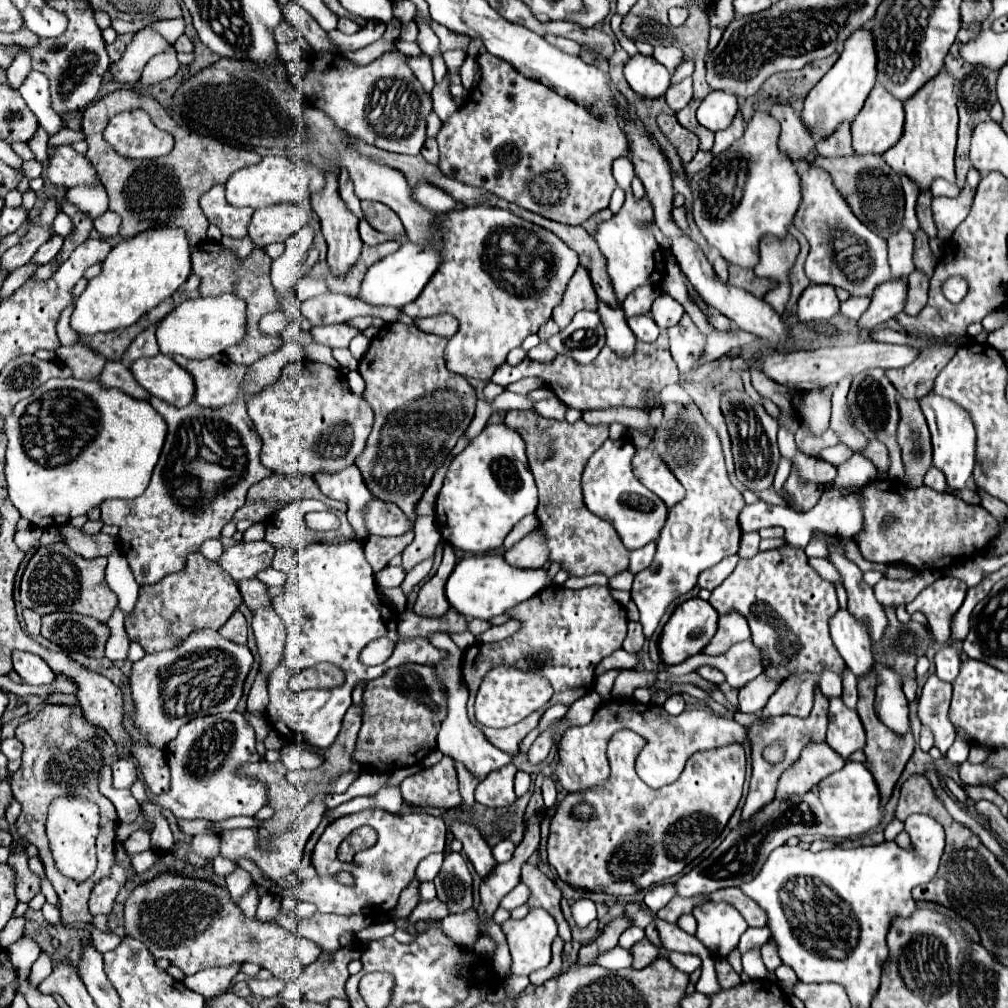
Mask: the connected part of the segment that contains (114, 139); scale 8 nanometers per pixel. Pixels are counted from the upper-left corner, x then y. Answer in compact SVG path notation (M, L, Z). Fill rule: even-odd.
M141 109L115 115L105 129L105 139L129 159L153 159L173 149L173 137L157 129Z

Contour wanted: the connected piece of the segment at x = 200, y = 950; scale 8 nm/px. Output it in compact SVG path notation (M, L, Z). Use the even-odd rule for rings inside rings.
M169 873L135 887L125 903L123 927L127 937L139 939L151 955L169 959L171 965L179 967L185 975L233 961L253 961L287 983L297 979L303 971L303 965L295 957L297 937L293 933L277 923L247 919L231 901L227 889L197 879ZM249 937L253 937L255 943L249 943Z

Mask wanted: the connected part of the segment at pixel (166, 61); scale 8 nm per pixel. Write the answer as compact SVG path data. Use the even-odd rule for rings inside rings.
M173 45L167 47L167 51L163 51L163 55L155 55L149 59L147 67L143 69L143 77L139 81L139 87L149 87L153 83L165 81L169 77L173 77L179 69L179 61L177 61L177 51Z

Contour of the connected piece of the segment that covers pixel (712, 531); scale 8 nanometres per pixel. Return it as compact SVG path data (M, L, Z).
M665 405L665 419L655 431L653 449L685 487L685 499L669 509L667 523L657 539L655 559L651 567L635 575L631 589L631 597L641 613L645 637L653 635L669 603L695 587L701 571L737 553L741 537L737 517L745 501L727 477L723 451L715 429L703 419L695 405L687 405L679 415L677 411L677 405Z

